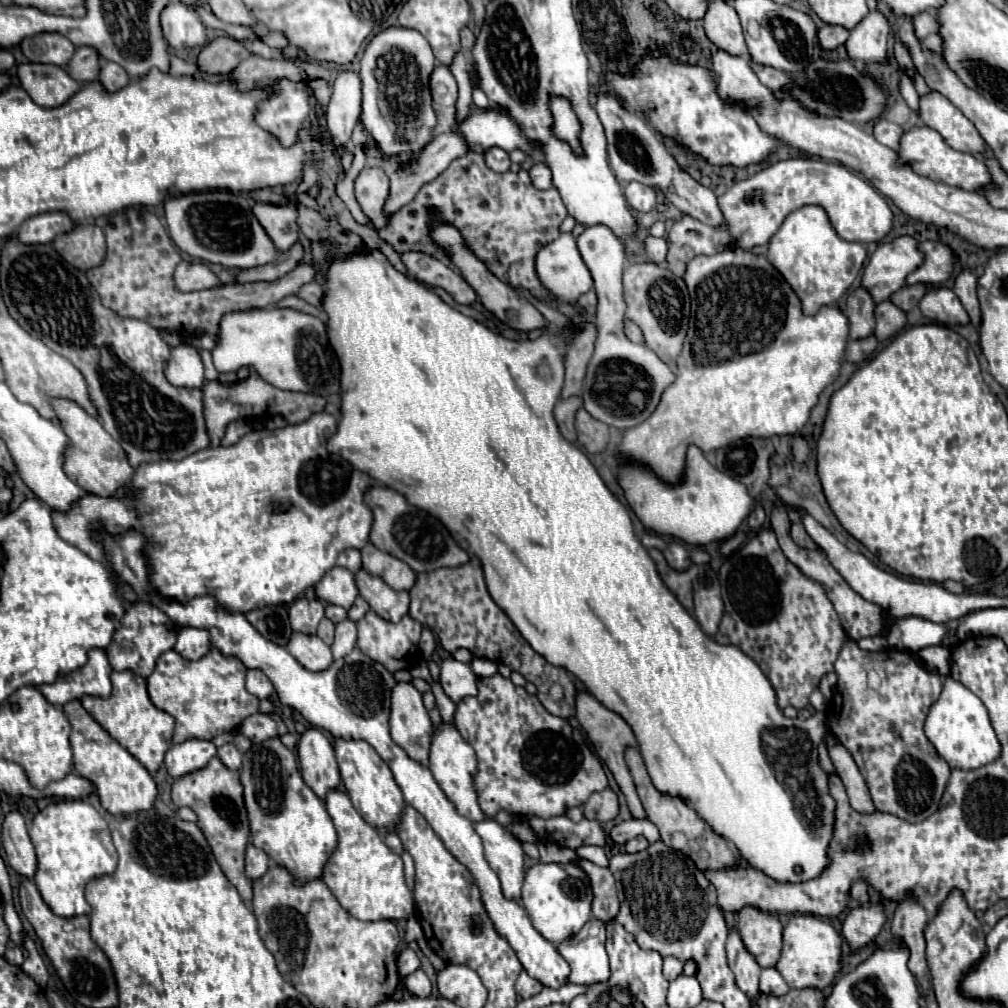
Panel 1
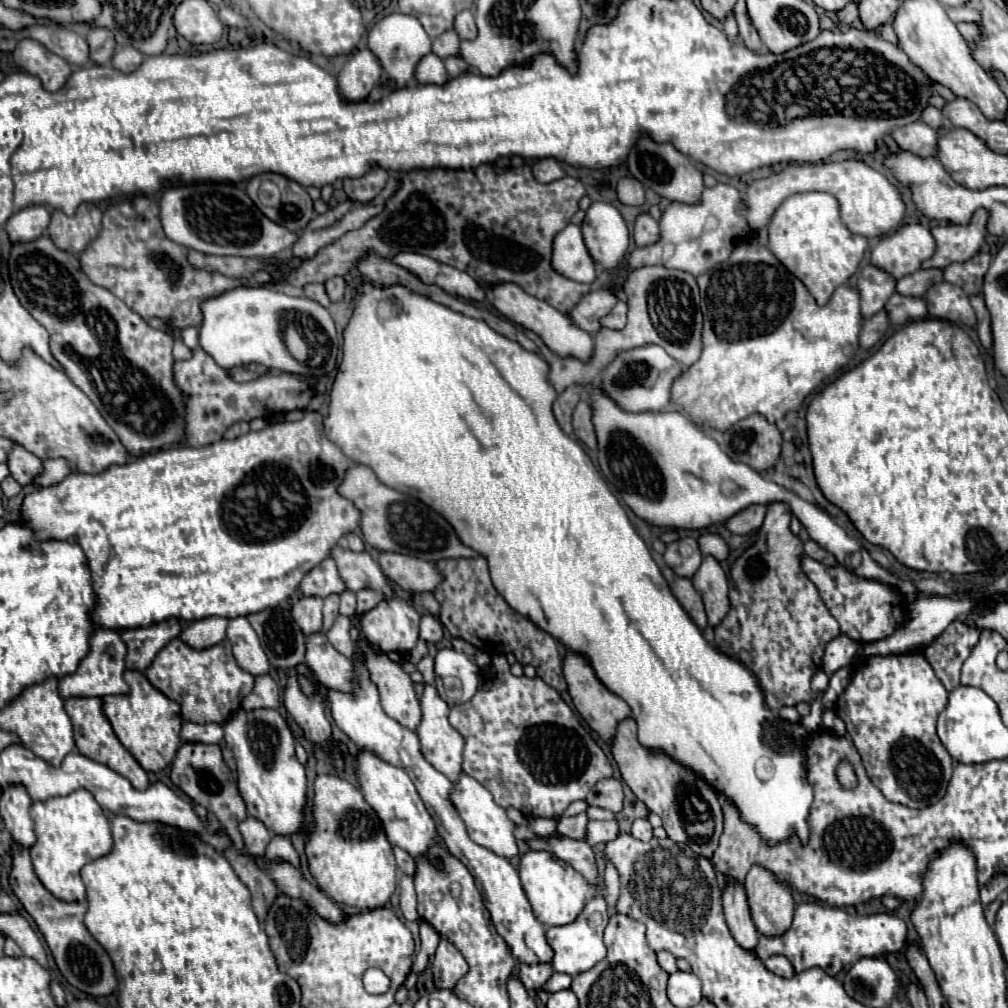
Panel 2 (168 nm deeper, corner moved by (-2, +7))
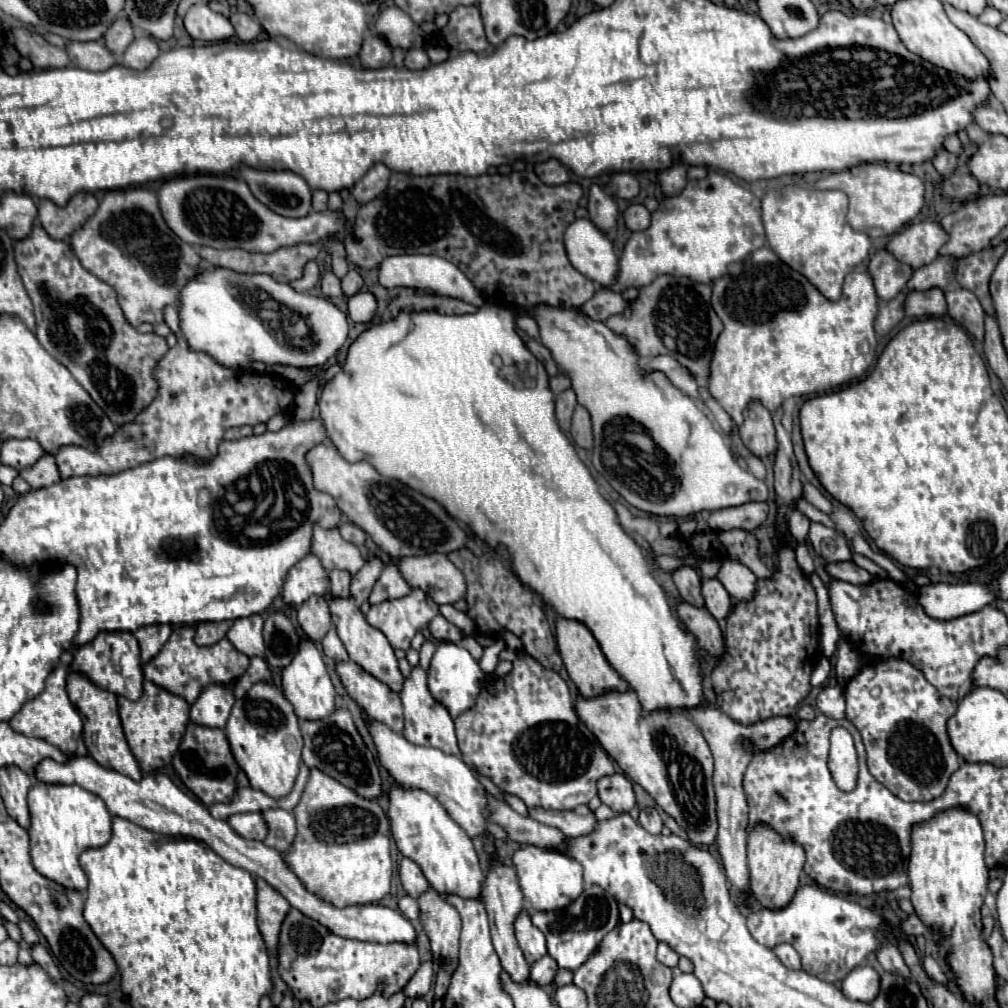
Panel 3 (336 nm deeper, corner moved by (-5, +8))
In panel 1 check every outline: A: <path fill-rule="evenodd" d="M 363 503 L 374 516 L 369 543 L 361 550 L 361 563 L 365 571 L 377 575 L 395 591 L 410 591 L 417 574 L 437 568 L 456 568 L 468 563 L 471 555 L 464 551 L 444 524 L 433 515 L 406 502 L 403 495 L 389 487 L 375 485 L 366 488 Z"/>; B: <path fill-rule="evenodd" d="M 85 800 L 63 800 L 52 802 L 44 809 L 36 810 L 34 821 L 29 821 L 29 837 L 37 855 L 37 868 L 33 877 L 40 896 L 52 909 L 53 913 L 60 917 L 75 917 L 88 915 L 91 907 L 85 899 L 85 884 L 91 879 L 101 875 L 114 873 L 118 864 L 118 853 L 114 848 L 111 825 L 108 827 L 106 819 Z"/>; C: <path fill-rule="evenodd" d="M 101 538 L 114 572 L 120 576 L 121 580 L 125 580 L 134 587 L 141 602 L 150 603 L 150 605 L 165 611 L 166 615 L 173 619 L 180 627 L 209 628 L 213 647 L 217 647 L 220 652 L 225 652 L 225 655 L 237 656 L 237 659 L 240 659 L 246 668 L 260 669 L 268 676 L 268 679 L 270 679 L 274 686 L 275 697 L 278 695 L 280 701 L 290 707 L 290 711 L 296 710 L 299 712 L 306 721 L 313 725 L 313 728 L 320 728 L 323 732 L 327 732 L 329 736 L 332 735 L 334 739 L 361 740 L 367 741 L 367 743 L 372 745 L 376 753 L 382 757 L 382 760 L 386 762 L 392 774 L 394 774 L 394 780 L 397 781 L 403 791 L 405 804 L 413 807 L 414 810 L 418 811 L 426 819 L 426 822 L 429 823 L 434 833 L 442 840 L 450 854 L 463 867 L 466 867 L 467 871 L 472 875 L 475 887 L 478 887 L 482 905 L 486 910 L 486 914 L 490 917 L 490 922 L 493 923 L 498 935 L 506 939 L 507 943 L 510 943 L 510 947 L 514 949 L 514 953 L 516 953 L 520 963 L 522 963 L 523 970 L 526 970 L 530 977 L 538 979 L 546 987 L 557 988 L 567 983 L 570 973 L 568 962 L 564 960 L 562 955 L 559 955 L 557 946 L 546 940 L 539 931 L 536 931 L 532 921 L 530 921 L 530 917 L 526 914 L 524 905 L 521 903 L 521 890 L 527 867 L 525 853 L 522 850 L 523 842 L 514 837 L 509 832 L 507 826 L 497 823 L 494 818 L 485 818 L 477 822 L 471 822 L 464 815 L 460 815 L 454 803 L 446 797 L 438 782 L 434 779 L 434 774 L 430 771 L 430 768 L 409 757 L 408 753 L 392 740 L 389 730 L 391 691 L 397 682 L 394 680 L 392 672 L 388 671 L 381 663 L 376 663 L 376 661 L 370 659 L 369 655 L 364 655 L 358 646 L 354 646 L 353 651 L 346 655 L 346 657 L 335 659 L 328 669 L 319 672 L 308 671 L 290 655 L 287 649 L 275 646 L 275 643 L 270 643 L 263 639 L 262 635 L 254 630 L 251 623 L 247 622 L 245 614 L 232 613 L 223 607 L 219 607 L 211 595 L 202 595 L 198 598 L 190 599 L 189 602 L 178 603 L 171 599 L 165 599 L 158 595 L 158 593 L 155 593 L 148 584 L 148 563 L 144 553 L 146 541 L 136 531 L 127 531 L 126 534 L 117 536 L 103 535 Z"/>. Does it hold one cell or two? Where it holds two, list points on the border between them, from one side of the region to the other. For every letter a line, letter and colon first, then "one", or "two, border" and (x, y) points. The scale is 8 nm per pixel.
A: two, border (369, 543), (371, 542), (381, 550), (397, 556), (416, 574)
B: one
C: two, border (472, 822), (483, 847), (483, 856), (497, 876), (502, 892), (510, 898), (520, 900)

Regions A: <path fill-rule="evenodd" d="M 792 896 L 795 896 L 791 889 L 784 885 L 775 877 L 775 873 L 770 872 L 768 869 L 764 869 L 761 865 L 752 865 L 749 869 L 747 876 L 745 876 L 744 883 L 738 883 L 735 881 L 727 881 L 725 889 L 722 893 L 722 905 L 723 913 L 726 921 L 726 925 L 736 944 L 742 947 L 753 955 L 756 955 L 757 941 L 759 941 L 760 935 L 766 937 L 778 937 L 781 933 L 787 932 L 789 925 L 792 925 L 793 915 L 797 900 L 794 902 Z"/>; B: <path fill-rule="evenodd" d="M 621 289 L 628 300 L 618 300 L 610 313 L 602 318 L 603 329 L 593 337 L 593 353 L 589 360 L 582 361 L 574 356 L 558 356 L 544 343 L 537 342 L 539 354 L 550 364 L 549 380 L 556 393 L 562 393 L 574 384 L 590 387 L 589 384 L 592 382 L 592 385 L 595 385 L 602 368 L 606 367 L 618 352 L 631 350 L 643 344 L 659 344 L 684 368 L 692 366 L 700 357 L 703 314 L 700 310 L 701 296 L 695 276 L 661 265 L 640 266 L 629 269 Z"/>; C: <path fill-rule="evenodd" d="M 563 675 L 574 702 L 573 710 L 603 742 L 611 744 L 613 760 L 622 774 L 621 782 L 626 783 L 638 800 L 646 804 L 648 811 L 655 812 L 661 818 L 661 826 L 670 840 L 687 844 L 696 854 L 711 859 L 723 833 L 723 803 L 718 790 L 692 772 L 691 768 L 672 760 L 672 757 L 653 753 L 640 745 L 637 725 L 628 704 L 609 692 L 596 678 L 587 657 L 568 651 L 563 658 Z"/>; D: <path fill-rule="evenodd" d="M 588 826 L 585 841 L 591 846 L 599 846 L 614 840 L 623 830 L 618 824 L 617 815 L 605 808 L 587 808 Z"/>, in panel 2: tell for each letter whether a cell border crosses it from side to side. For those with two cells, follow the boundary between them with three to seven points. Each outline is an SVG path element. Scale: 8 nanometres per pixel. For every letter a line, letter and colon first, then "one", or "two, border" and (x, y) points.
A: two, border (743, 883), (742, 887), (745, 892), (750, 917), (755, 929), (760, 934)
B: two, border (627, 302), (624, 326), (618, 330), (603, 327)
C: two, border (632, 717), (626, 717), (617, 726), (611, 744)
D: two, border (616, 818), (602, 820), (589, 820)

